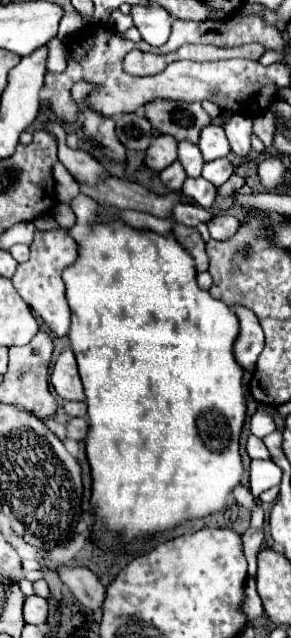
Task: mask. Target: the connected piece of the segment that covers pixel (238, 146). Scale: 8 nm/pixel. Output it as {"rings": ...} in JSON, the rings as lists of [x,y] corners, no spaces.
{"rings":[[[234,114],[230,122],[224,126],[226,136],[230,140],[230,148],[238,156],[248,156],[250,152],[250,132],[252,132],[252,120],[250,116]]]}

